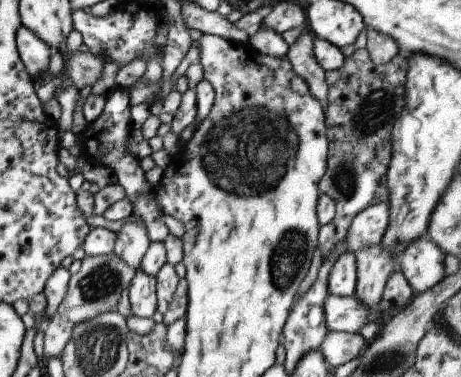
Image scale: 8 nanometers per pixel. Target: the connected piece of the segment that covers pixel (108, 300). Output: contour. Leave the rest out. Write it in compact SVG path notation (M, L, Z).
M116 253L98 256L86 256L81 261L80 271L71 274L68 291L60 302L52 319L44 326L43 355L48 358L59 357L66 343L72 339L72 331L76 325L94 319L102 313L116 312L120 297L125 288L131 284L136 270L121 261Z

